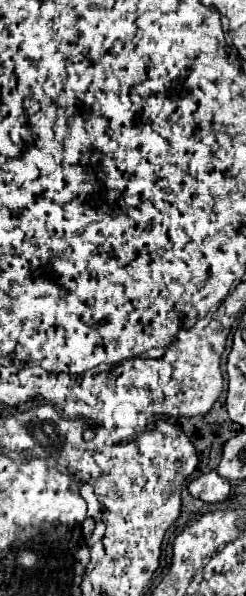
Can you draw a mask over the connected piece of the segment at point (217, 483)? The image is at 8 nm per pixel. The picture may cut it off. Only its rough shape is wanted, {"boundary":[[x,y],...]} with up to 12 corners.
{"boundary":[[216,470],[188,484],[194,498],[216,504],[230,496],[230,482]]}

